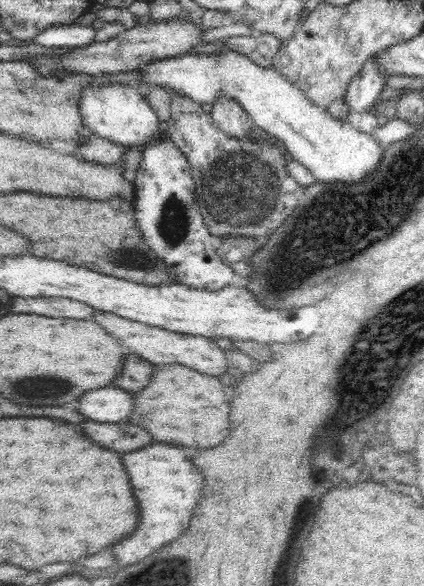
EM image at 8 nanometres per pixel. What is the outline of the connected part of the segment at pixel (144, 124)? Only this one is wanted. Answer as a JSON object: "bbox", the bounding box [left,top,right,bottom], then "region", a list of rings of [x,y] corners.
{"bbox":[78,84,162,146],"region":[[[93,84],[83,91],[78,108],[82,124],[89,133],[121,146],[147,145],[162,134],[157,113],[136,87],[127,84]]]}

